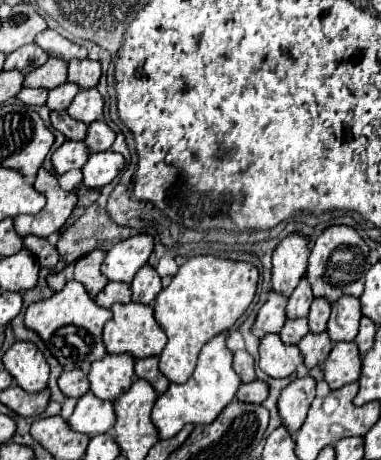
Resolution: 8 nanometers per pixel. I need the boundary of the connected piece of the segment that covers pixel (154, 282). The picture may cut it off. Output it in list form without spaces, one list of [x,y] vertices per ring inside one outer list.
[[[144,265],[132,281],[132,299],[138,303],[152,303],[162,291],[162,279],[152,265]]]

